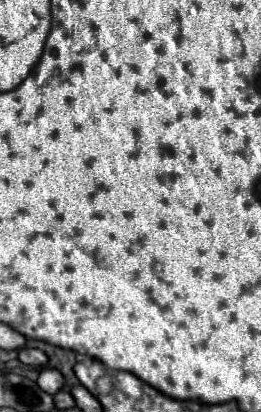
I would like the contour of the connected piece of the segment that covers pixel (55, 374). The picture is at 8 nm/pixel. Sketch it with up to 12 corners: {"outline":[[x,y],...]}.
{"outline":[[42,368],[38,386],[54,396],[64,388],[64,376],[54,368]]}

